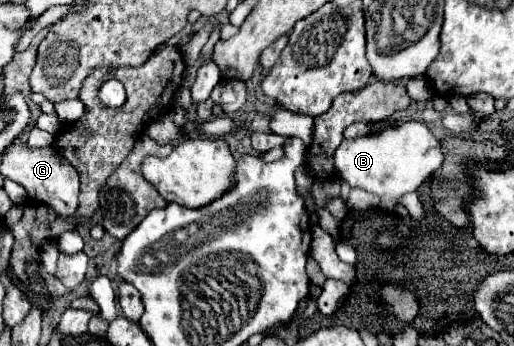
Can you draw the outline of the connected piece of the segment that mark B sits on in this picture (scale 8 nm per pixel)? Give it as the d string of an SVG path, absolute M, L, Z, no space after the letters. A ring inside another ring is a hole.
M406 122L398 128L386 128L370 136L344 140L334 156L334 172L352 188L362 188L380 198L380 208L394 212L398 200L414 192L442 164L440 142L424 122Z

